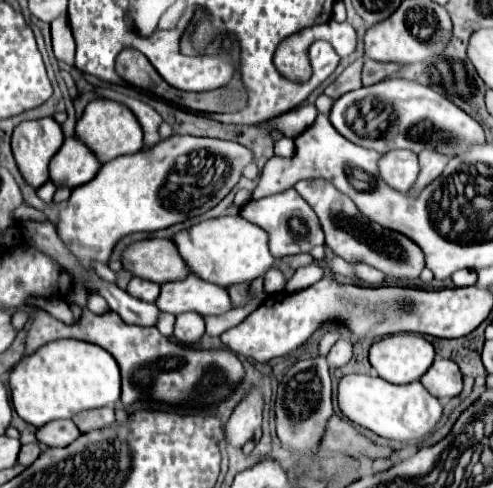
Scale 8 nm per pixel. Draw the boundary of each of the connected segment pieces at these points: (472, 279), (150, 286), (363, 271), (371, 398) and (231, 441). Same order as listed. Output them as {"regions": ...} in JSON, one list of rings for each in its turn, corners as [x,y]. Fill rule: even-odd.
{"regions":[[[[460,269],[452,275],[452,283],[456,287],[464,287],[464,285],[474,285],[476,283],[476,273],[470,269]]],[[[132,277],[132,281],[128,283],[128,293],[136,295],[138,299],[154,303],[160,295],[160,285],[152,283],[152,281],[146,281],[146,279],[140,279],[140,277]]],[[[356,263],[354,271],[360,277],[360,281],[366,283],[366,285],[372,285],[372,287],[384,285],[384,273],[374,269],[374,267],[370,267],[370,265],[366,265],[366,263]]],[[[346,375],[338,387],[338,403],[340,413],[352,423],[374,431],[380,437],[394,441],[414,441],[424,439],[434,431],[438,421],[442,419],[440,401],[430,395],[420,381],[408,385],[392,385],[380,377],[372,375]]],[[[254,387],[228,419],[224,427],[224,441],[234,449],[242,449],[244,443],[254,437],[254,431],[260,425],[262,425],[262,395]]]]}

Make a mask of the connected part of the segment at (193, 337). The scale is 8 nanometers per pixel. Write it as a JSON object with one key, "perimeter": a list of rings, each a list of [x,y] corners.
{"perimeter":[[[180,313],[176,315],[176,325],[174,325],[174,337],[184,343],[192,345],[204,335],[204,317],[198,313]]]}

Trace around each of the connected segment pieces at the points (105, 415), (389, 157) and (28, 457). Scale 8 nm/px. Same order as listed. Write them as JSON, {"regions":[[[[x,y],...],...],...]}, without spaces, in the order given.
{"regions":[[[[104,407],[104,409],[92,409],[92,411],[84,411],[76,417],[72,417],[72,421],[78,425],[78,429],[82,433],[88,433],[88,431],[94,431],[94,429],[102,429],[102,427],[108,427],[112,425],[116,419],[114,419],[114,409],[112,407]]],[[[388,151],[380,159],[380,177],[396,191],[408,191],[414,187],[420,173],[418,155],[414,151]]],[[[28,443],[28,445],[22,445],[22,451],[20,451],[20,455],[18,455],[18,463],[22,463],[22,465],[32,465],[36,459],[38,459],[38,455],[40,455],[40,447],[38,447],[38,443]]]]}

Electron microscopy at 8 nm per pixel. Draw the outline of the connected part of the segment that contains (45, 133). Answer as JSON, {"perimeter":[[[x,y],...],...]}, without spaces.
{"perimeter":[[[52,117],[38,121],[24,121],[14,129],[12,151],[18,169],[28,185],[38,189],[48,177],[48,163],[62,147],[64,135]]]}

